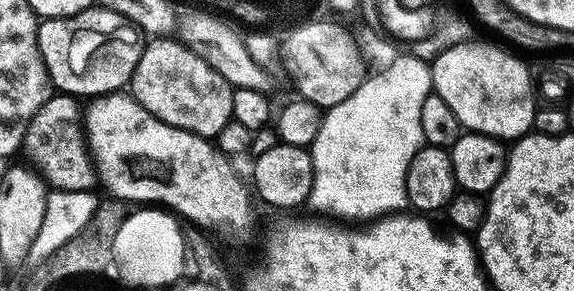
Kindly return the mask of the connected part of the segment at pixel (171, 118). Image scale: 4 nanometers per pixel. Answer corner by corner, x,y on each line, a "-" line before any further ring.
153,38
141,49
139,66
135,66
135,74
131,81
131,95
140,102
155,118
167,122
167,126
175,126
179,130
187,130
196,136
216,138
220,131
233,119
233,85
216,72
199,54
195,54
181,43
180,39

